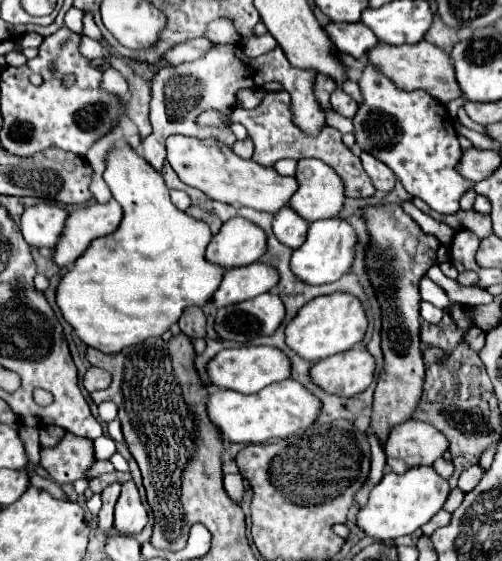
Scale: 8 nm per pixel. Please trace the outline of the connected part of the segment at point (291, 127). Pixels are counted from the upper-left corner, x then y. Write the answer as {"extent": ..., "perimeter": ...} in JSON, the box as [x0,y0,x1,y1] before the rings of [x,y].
{"extent":[230,90,376,198],"perimeter":[[[284,90],[282,92],[268,92],[258,108],[254,108],[254,110],[234,110],[230,114],[230,122],[244,124],[252,142],[254,142],[252,160],[258,162],[258,164],[264,164],[264,166],[274,166],[282,158],[292,158],[292,160],[318,158],[318,160],[326,162],[328,166],[332,166],[342,176],[342,180],[346,184],[346,196],[348,198],[370,198],[376,192],[376,188],[374,188],[372,180],[368,178],[368,174],[364,172],[360,158],[356,154],[352,154],[352,150],[348,150],[342,144],[342,134],[332,126],[326,126],[318,136],[304,134],[292,122],[290,104],[292,104],[292,98],[290,98],[288,92],[284,92]]]}

